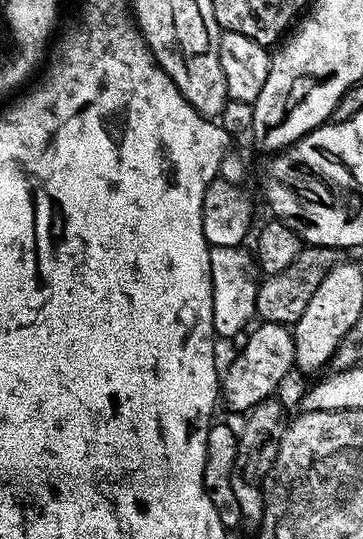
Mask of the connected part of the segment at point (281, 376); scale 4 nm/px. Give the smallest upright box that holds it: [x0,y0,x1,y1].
[222,323,296,414]

